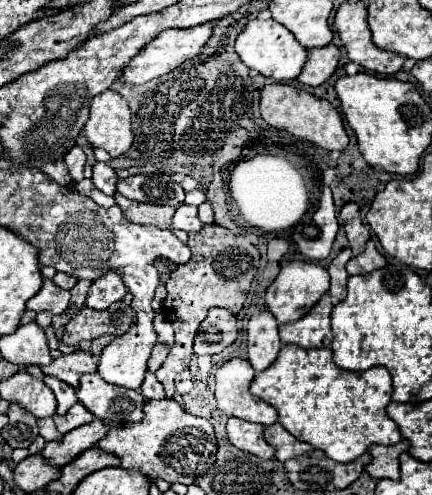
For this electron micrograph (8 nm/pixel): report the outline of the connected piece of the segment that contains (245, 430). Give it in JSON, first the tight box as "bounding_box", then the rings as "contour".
{"bounding_box":[227,418,275,458],"contour":[[[229,418],[229,422],[227,422],[227,434],[229,434],[229,440],[233,446],[237,446],[239,450],[245,450],[253,456],[259,456],[259,458],[273,458],[275,452],[265,442],[263,428],[265,428],[263,424],[245,422],[241,418]]]}

